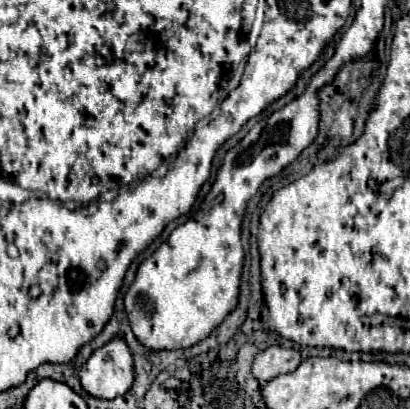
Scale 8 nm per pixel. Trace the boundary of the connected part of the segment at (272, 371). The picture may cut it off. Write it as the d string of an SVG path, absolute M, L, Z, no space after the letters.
M270 346L266 350L262 350L252 364L252 376L256 376L256 380L260 380L260 384L276 378L278 374L284 372L292 372L296 370L296 366L300 364L302 356L300 352L292 350L292 348L282 348L282 346Z

